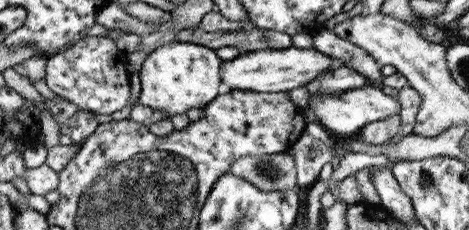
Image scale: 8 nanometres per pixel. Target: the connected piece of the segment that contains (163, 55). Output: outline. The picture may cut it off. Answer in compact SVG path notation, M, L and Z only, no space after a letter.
M168 42L147 55L139 77L141 94L139 104L154 110L164 110L167 118L186 114L190 108L201 108L218 96L223 60L215 49L191 42Z

